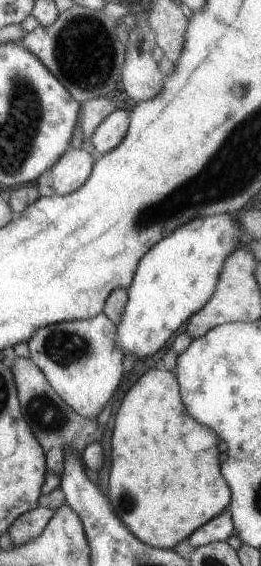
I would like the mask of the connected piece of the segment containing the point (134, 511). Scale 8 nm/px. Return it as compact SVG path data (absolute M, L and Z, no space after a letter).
M157 364L133 384L119 406L111 444L108 498L122 523L142 543L171 550L230 505L232 492L219 468L219 436L189 416L174 371Z

